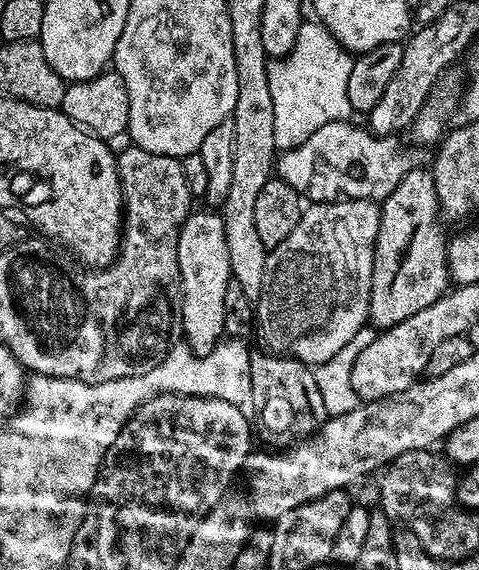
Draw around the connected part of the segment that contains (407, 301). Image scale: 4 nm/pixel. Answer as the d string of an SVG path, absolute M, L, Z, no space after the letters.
M414 168L410 172L406 172L406 176L402 176L398 188L394 188L394 192L390 192L390 196L383 198L382 205L380 206L380 227L378 228L378 240L376 241L376 251L374 252L372 287L370 288L370 308L368 309L368 317L371 325L376 328L393 326L402 320L406 320L410 316L414 316L414 312L422 312L422 308L430 308L430 304L434 304L434 300L438 300L442 295L447 294L450 289L450 275L448 272L449 239L446 237L446 234L444 238L444 230L440 227L442 215L440 213L440 205L438 204L438 192L434 188L431 169L420 169L421 168Z

